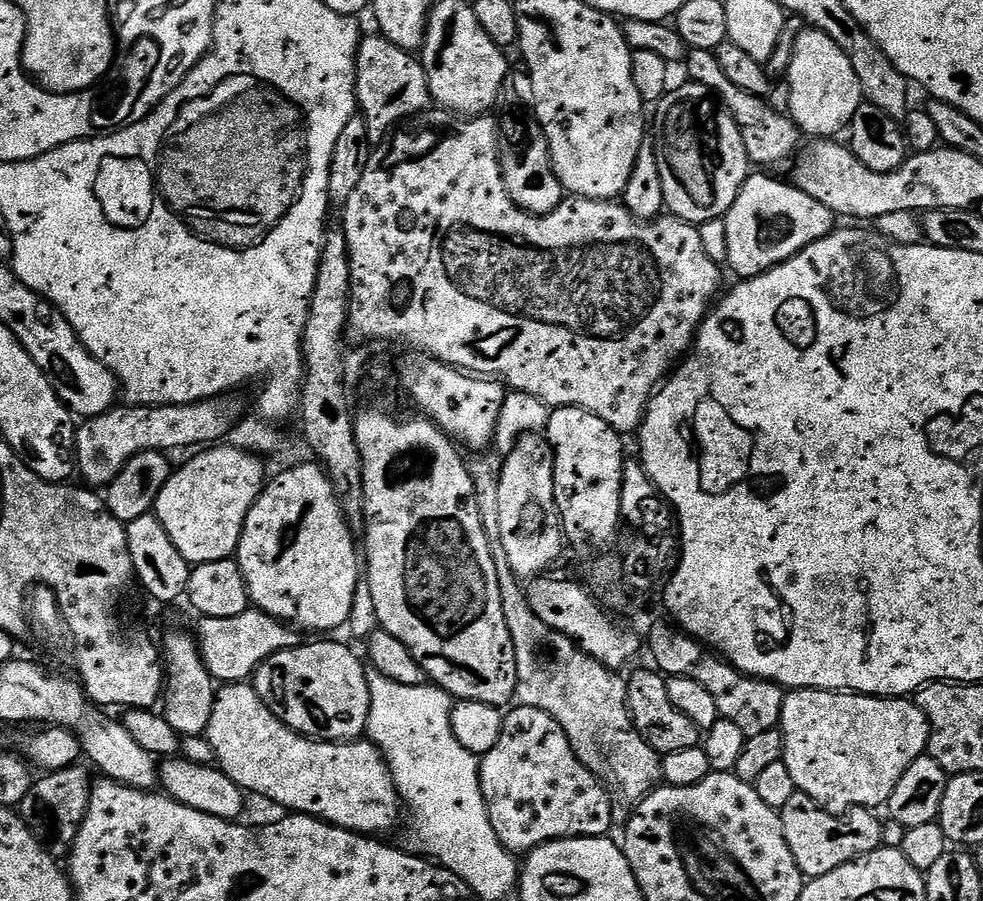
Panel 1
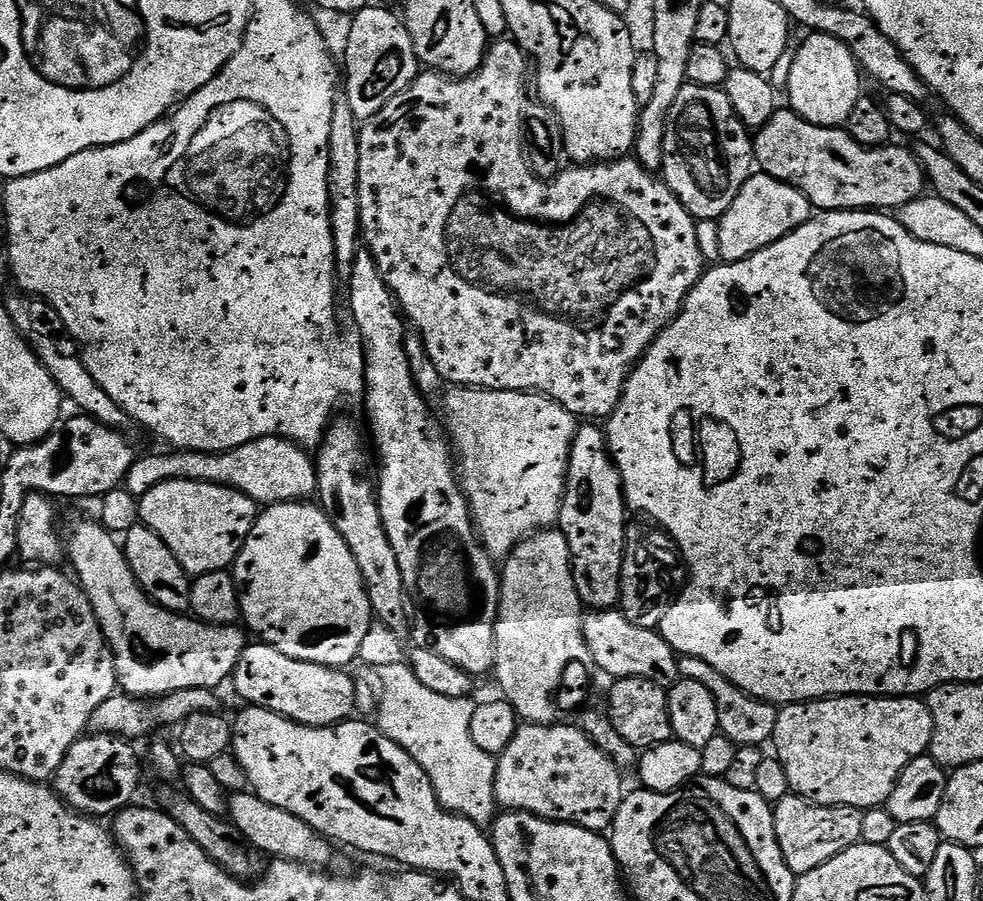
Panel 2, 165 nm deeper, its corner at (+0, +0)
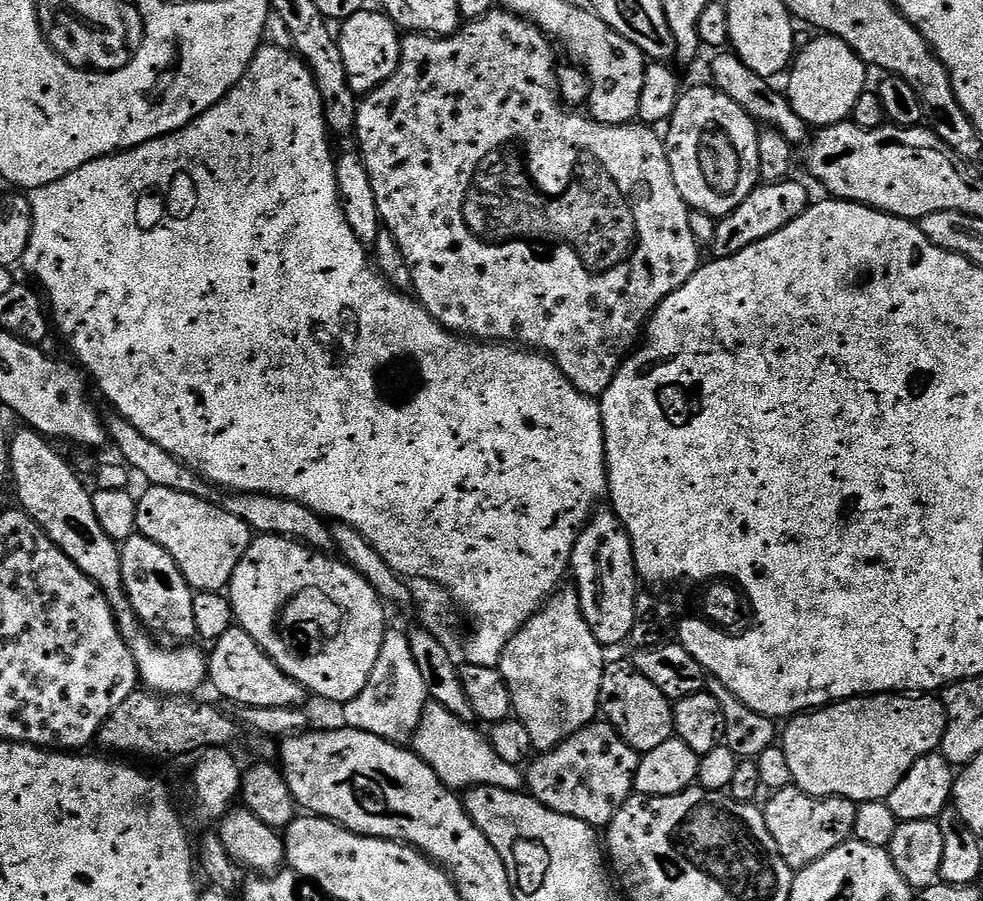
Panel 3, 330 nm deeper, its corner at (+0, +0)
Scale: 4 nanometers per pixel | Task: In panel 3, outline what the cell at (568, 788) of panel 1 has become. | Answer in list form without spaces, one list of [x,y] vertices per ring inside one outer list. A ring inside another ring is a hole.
[[[593,722],[563,740],[557,748],[539,753],[527,765],[526,788],[528,784],[530,795],[550,810],[604,830],[634,795],[640,758],[641,753],[631,748],[608,723]]]

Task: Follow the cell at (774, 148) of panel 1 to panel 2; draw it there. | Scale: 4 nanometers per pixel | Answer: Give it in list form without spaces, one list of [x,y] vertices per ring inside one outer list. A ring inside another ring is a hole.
[[[781,107],[770,118],[765,128],[759,129],[754,136],[754,160],[759,171],[765,176],[786,182],[799,190],[820,212],[843,212],[845,210],[897,210],[911,200],[925,195],[926,181],[920,159],[909,148],[885,146],[867,148],[859,144],[843,127],[823,128],[801,118],[791,107]]]

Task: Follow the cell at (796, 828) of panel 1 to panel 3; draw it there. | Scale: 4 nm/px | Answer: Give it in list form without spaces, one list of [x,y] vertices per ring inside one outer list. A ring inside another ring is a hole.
[[[795,786],[781,788],[773,791],[772,796],[765,804],[762,804],[766,830],[770,830],[770,838],[774,838],[774,846],[778,846],[778,854],[793,870],[799,870],[818,862],[830,850],[842,846],[847,840],[853,839],[854,818],[857,805],[853,800],[847,800],[841,796],[811,796]]]

